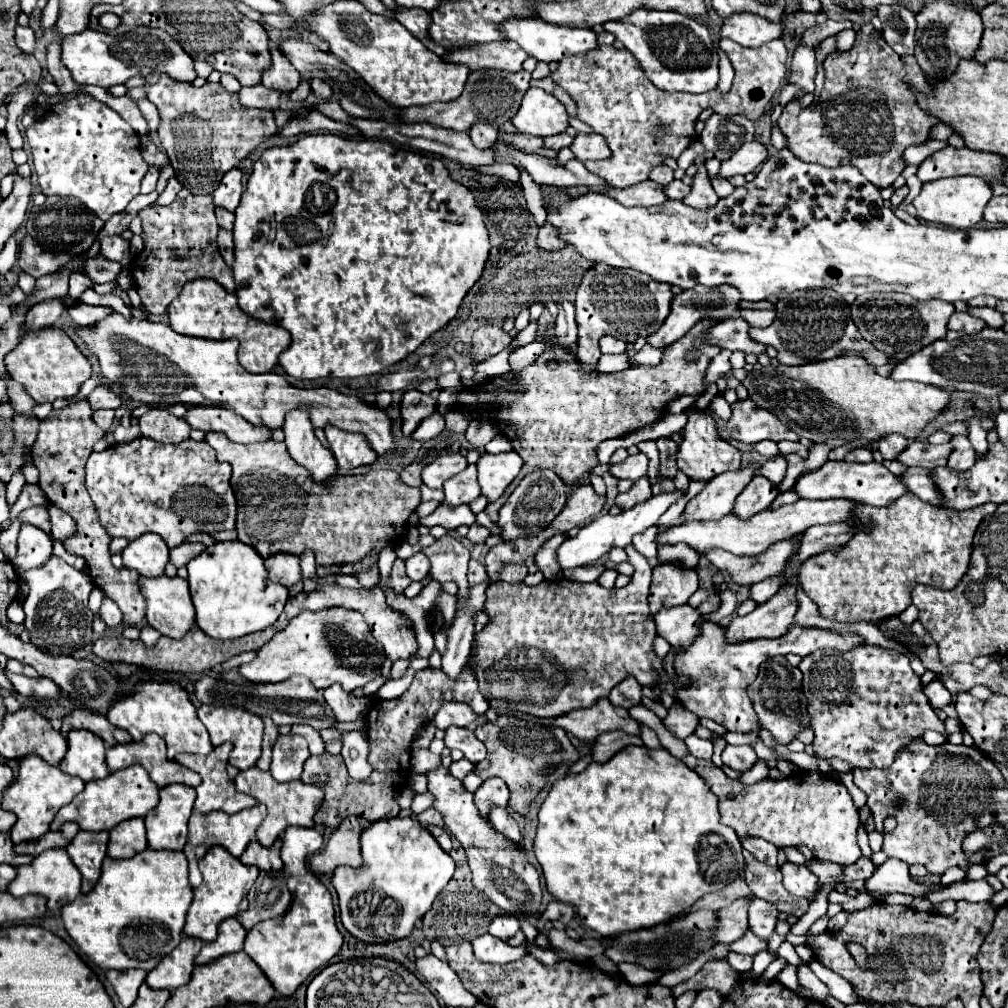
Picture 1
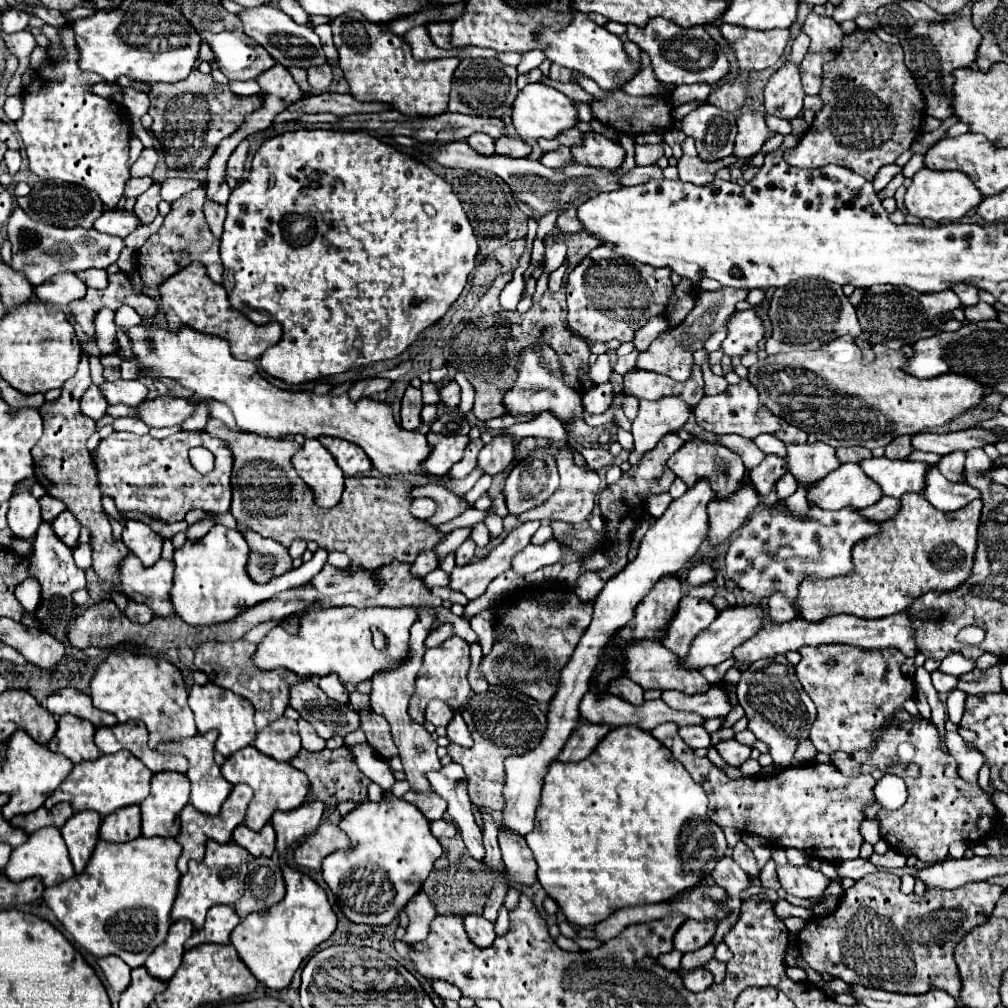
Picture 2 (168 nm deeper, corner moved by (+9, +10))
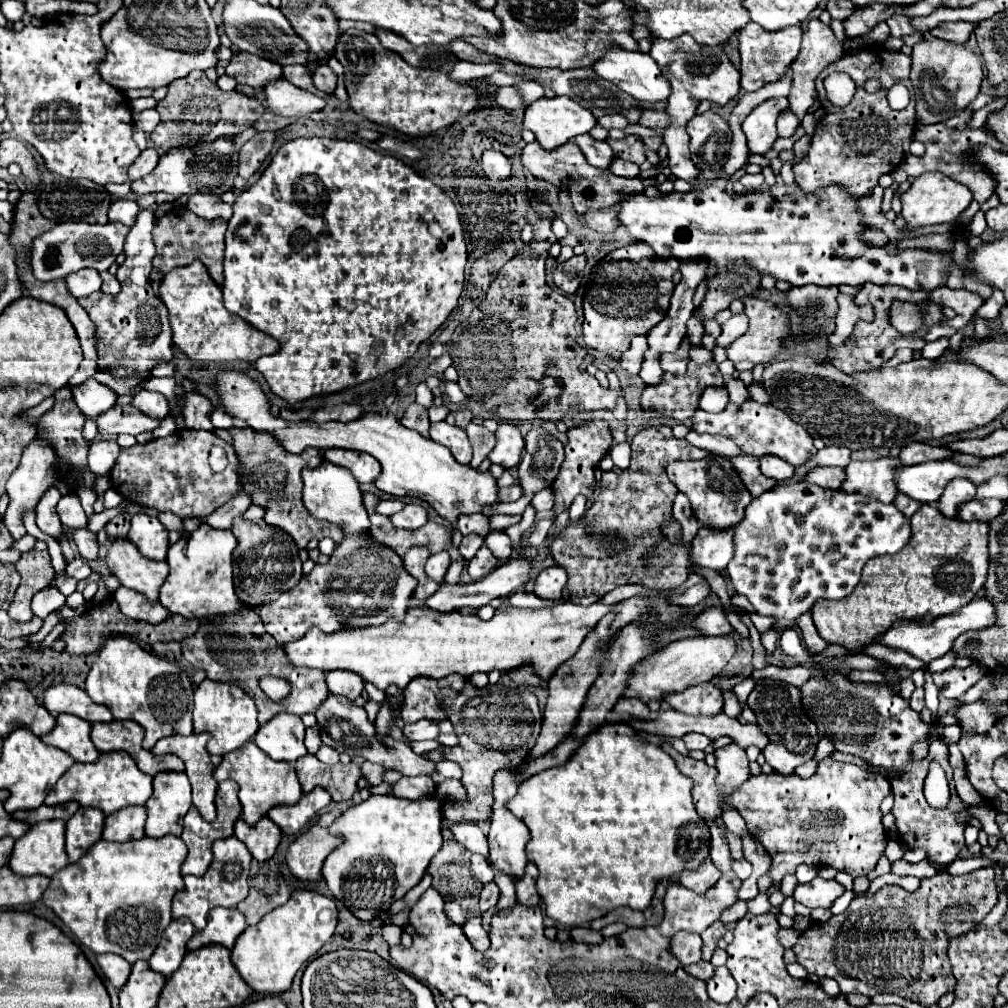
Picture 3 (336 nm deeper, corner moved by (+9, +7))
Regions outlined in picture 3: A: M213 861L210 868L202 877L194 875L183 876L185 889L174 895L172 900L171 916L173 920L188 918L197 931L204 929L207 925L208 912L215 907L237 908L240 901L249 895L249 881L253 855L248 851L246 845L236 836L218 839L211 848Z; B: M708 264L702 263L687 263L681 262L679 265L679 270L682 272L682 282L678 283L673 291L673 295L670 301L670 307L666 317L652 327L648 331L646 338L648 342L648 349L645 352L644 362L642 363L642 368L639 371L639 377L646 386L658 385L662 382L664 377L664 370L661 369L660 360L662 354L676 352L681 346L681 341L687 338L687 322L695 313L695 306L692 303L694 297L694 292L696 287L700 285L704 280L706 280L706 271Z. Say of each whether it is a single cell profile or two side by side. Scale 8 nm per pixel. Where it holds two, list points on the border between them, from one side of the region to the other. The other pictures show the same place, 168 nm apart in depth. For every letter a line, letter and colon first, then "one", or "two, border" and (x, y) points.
A: one
B: one

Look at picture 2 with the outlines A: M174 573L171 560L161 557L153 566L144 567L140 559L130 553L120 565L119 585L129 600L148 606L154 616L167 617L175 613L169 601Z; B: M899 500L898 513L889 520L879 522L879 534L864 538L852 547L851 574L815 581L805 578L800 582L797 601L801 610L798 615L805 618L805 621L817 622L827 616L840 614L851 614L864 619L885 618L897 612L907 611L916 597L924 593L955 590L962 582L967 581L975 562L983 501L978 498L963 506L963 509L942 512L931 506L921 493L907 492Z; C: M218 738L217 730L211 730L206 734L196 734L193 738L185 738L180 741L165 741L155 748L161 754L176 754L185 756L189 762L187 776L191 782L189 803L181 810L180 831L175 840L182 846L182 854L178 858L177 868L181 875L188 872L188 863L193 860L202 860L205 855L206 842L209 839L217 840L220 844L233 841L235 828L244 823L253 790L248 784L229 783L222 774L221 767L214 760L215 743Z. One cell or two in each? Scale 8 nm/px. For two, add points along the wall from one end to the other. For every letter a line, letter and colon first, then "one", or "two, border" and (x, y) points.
A: one
B: one
C: two, border (233, 785), (219, 811), (213, 815), (204, 813), (191, 803), (188, 803)

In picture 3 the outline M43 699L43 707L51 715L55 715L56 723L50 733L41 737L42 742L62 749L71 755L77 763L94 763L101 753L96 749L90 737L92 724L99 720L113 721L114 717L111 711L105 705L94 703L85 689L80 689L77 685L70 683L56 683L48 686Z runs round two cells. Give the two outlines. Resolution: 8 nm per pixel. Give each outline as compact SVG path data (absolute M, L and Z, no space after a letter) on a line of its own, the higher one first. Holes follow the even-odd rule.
M56 683L48 686L44 692L43 707L50 712L51 715L61 715L68 713L76 715L89 721L91 724L97 723L99 720L105 722L113 721L111 711L99 703L94 703L90 699L85 689L80 689L77 685L70 683Z
M68 713L57 715L55 719L54 729L41 737L42 742L62 749L77 763L94 763L101 753L90 737L92 724Z

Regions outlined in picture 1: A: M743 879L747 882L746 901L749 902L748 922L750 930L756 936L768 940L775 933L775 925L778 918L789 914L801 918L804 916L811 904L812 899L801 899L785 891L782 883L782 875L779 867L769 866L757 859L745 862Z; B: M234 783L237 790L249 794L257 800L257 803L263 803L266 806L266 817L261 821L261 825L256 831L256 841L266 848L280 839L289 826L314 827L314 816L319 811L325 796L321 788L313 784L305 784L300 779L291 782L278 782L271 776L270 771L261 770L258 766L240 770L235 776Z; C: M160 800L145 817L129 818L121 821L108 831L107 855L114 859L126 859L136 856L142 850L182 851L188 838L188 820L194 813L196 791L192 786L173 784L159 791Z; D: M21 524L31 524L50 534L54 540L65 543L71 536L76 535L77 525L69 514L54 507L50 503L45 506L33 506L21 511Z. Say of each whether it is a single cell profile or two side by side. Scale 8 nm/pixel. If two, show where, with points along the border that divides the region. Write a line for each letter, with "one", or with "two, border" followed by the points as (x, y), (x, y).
A: two, border (748, 892), (767, 899), (782, 914)
B: one
C: two, border (144, 817), (143, 823), (148, 847)
D: two, border (46, 506), (50, 521), (50, 533)

